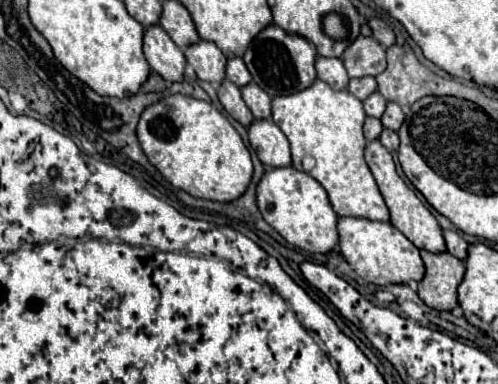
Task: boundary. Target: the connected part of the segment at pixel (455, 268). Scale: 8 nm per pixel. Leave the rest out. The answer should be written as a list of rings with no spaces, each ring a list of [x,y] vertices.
[[[421,252],[425,262],[425,278],[419,282],[419,298],[439,312],[451,312],[457,306],[457,286],[463,282],[465,276],[465,262],[451,256],[449,252],[433,254]]]

